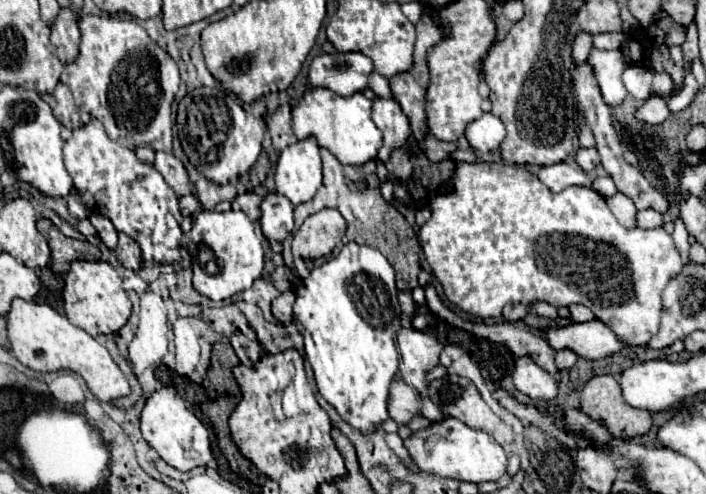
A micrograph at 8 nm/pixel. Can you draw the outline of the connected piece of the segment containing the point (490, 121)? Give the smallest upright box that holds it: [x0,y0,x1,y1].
[464,114,506,152]

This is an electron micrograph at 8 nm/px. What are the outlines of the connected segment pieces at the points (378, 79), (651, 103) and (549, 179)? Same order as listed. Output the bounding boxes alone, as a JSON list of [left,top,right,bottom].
[[368,72,392,98],[636,96,670,126],[538,162,592,192]]

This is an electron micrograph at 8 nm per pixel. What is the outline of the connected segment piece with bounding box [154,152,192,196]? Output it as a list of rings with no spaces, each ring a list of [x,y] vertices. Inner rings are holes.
[[[156,152],[154,168],[164,176],[164,180],[168,182],[168,186],[170,186],[178,196],[186,196],[186,194],[192,192],[192,184],[190,184],[190,180],[188,180],[188,174],[186,174],[182,162],[180,162],[174,154]]]

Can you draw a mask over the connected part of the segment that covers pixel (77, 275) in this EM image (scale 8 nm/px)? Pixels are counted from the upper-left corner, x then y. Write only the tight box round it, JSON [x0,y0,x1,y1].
[62,260,132,336]

